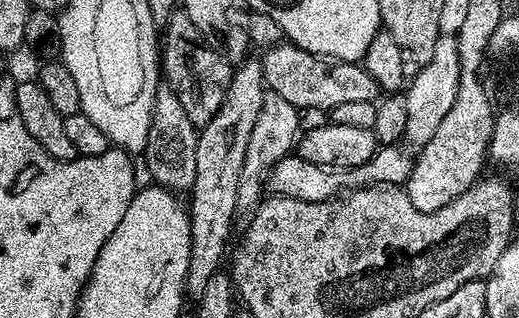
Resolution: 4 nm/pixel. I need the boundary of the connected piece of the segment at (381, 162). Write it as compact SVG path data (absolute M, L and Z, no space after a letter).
M381 145L374 157L367 159L359 167L350 169L330 169L328 165L307 163L307 159L296 155L285 156L270 169L264 180L264 188L274 197L287 199L303 199L311 203L328 201L330 197L340 197L346 191L366 189L369 185L399 185L404 186L413 170L414 158L405 154L406 146Z

